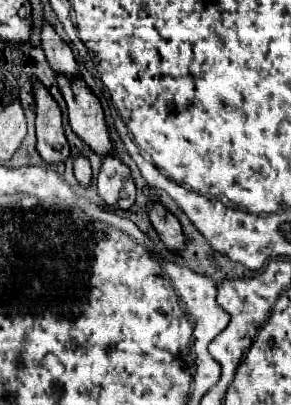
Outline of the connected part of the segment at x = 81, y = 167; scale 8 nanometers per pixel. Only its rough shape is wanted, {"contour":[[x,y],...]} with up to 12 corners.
{"contour":[[88,157],[74,159],[74,175],[82,187],[90,185]]}

